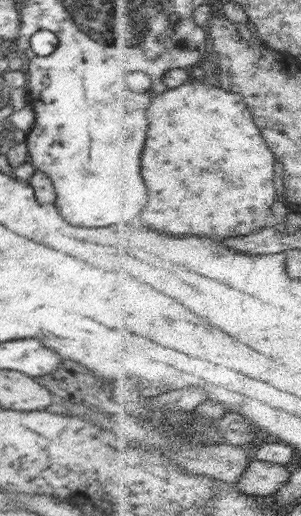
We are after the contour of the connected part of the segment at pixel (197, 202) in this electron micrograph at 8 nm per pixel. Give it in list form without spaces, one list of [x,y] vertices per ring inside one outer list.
[[[202,78],[192,79],[156,98],[150,106],[150,118],[152,130],[144,154],[144,178],[148,178],[148,186],[152,186],[150,206],[144,210],[144,222],[148,226],[178,236],[204,234],[224,242],[274,224],[272,212],[278,200],[278,188],[274,184],[276,156],[256,124],[244,94],[216,88]]]

